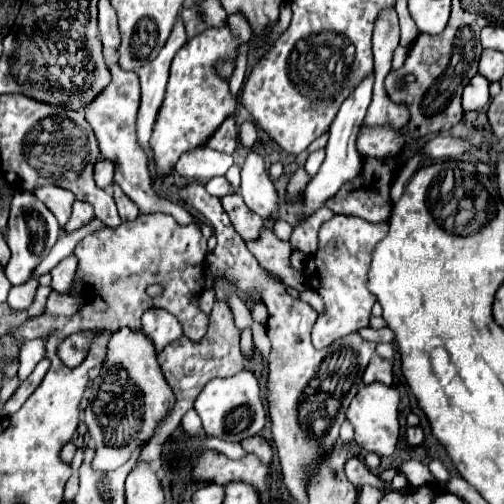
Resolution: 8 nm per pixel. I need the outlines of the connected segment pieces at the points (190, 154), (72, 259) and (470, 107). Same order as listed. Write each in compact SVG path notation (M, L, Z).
M195 147L191 151L185 151L181 159L177 161L175 169L185 179L195 181L209 181L211 177L225 175L227 169L233 165L233 157L213 151L211 147Z
M69 255L65 259L61 259L53 269L51 269L51 289L57 293L69 293L75 281L75 271L77 271L77 257Z
M477 73L463 91L463 107L465 111L479 111L489 103L489 81L481 73Z

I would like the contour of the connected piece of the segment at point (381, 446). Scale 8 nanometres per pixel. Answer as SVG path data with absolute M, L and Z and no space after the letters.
M371 383L361 385L359 393L353 397L349 409L347 409L347 421L355 429L355 443L363 451L373 451L381 457L389 457L395 453L399 443L399 391L395 387L383 385L383 383Z

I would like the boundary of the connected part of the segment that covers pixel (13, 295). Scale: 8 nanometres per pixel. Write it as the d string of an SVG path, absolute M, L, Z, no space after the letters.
M31 279L31 281L27 281L27 283L21 285L21 287L13 287L13 289L9 291L7 303L9 303L13 309L23 309L23 311L27 311L27 309L31 307L31 303L33 303L33 297L35 297L37 287L39 287L37 279Z

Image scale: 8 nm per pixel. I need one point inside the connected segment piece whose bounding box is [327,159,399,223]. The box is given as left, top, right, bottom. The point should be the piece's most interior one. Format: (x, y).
(368, 196)

